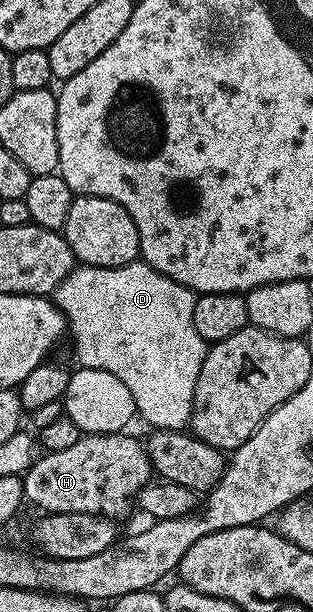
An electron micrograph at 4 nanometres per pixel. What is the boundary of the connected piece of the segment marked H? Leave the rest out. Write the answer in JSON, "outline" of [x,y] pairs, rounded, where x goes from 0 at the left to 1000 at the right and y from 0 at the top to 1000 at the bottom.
{"outline":[[[412,708],[259,709],[236,727],[131,742],[77,771],[77,812],[141,838],[300,838],[342,848],[380,850],[409,833],[425,833],[428,817],[470,789],[489,788],[492,768],[473,732]]]}

